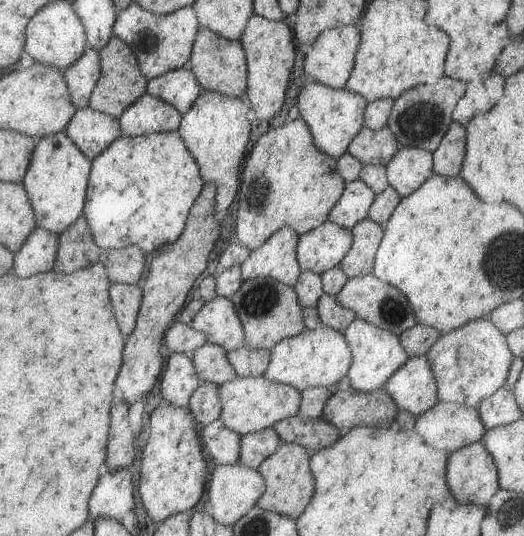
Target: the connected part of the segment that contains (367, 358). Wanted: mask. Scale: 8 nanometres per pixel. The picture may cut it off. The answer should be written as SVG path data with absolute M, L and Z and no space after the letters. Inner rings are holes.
M354 319L342 332L351 350L351 363L345 374L349 386L357 391L369 393L380 389L387 378L409 357L401 347L398 336L379 329L362 319Z

